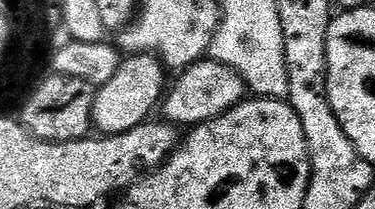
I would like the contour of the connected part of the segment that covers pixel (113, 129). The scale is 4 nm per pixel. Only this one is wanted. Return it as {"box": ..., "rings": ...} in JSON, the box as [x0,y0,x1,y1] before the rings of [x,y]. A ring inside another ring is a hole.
{"box":[93,55,168,135],"rings":[[[131,55],[123,58],[120,69],[116,69],[116,74],[112,76],[112,81],[108,81],[94,92],[93,126],[97,130],[99,127],[99,132],[102,135],[119,135],[120,133],[128,133],[132,129],[136,129],[141,123],[147,122],[153,116],[150,114],[156,111],[164,98],[164,92],[168,87],[166,75],[168,76],[167,68],[163,67],[161,59],[154,55]]]}

